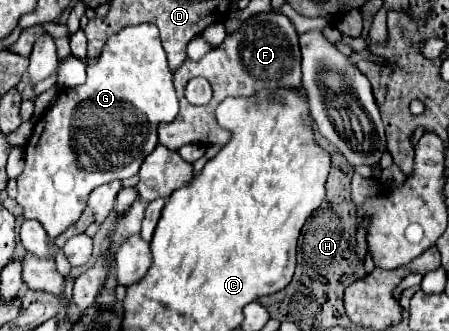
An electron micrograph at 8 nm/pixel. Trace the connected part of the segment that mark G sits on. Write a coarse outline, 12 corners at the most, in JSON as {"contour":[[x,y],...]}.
{"contour":[[156,25],[112,35],[24,147],[16,201],[54,239],[138,173],[178,97]]}

